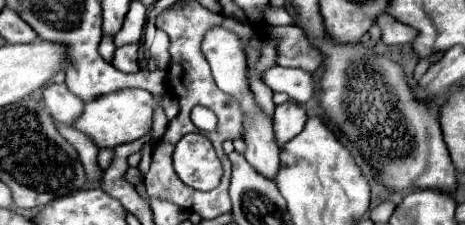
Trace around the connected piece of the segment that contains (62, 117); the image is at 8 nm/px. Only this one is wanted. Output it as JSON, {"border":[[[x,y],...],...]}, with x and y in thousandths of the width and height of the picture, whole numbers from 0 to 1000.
{"border":[[[108,378],[95,396],[95,467],[108,511],[133,556],[159,556],[159,538],[176,511],[181,458],[146,404],[142,378]]]}

